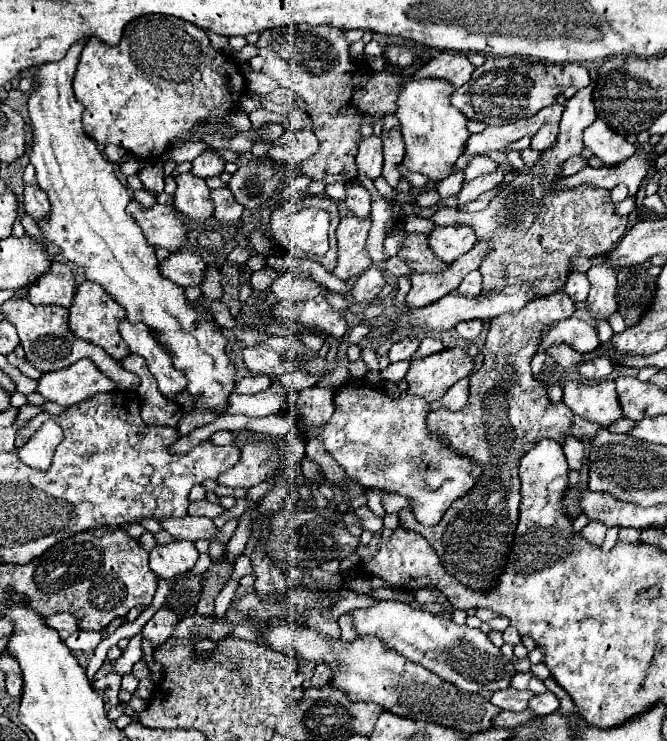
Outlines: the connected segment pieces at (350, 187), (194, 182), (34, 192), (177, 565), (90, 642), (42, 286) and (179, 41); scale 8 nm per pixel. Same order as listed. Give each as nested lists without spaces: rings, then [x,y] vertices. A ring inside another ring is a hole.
[[[351,180],[345,186],[347,186],[347,198],[345,198],[347,208],[357,216],[367,216],[371,210],[369,190],[359,180]]]
[[[183,172],[175,176],[175,182],[177,190],[173,194],[173,204],[183,216],[191,220],[205,220],[213,216],[213,202],[205,180],[193,176],[193,172]]]
[[[25,184],[25,190],[23,190],[23,206],[37,220],[37,216],[45,216],[45,208],[49,208],[49,200],[47,200],[45,192],[39,186]]]
[[[175,540],[165,546],[155,546],[149,552],[149,568],[159,578],[173,578],[195,566],[199,552],[193,542]]]
[[[81,630],[79,633],[69,636],[64,642],[72,651],[84,651],[89,653],[94,651],[101,642],[103,634],[104,630],[98,632]]]
[[[53,260],[49,266],[49,272],[43,272],[31,288],[29,288],[29,300],[33,304],[57,304],[57,306],[71,306],[75,292],[75,278],[67,264]]]
[[[147,14],[125,26],[117,46],[109,46],[95,36],[87,40],[73,90],[85,106],[83,130],[95,144],[123,146],[137,158],[151,160],[203,118],[209,126],[191,140],[197,142],[207,130],[235,134],[223,124],[223,118],[245,92],[245,78],[231,58],[227,60],[211,48],[207,34],[195,24],[175,16]]]

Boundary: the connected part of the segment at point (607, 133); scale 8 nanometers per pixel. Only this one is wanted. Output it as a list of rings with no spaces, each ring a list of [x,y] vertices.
[[[595,120],[586,128],[583,142],[605,166],[617,166],[635,154],[635,144],[627,142],[625,136],[617,136],[603,120]]]

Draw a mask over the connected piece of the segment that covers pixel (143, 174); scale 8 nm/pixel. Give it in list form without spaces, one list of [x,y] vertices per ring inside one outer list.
[[[163,162],[145,164],[143,170],[137,174],[145,186],[145,190],[151,190],[155,194],[163,192]]]

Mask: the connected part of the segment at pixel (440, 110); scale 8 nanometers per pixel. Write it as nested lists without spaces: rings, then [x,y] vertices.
[[[411,76],[401,78],[395,116],[401,122],[401,136],[407,146],[403,164],[409,172],[425,174],[429,182],[439,182],[441,178],[451,174],[457,158],[461,156],[461,148],[465,146],[465,138],[469,138],[467,116],[463,116],[451,104],[453,90],[453,84],[445,80],[415,80]]]

